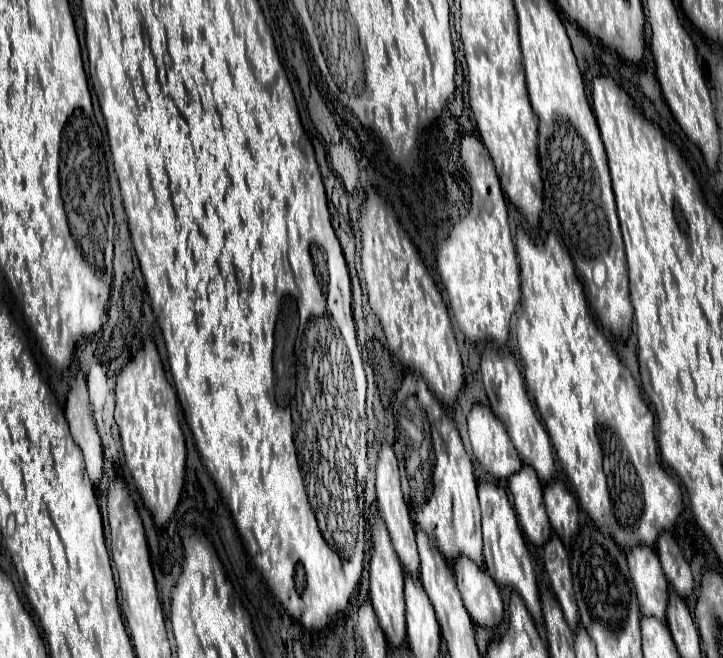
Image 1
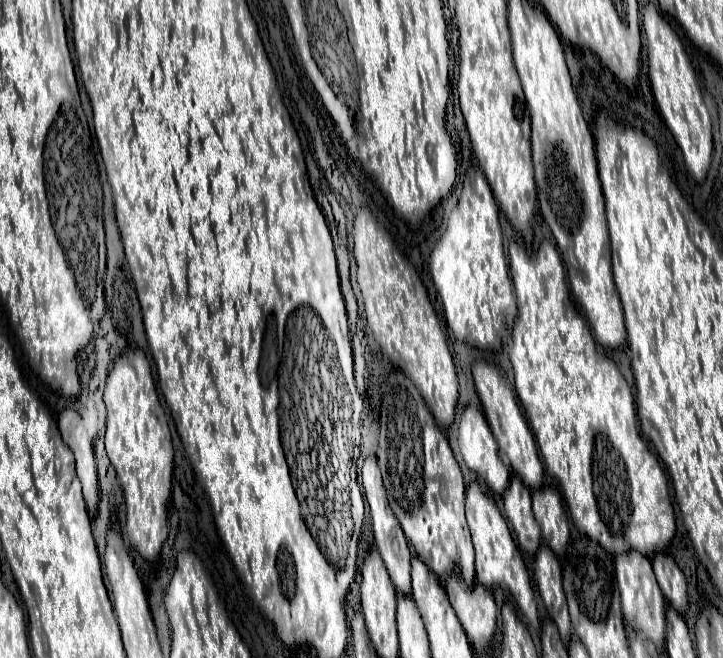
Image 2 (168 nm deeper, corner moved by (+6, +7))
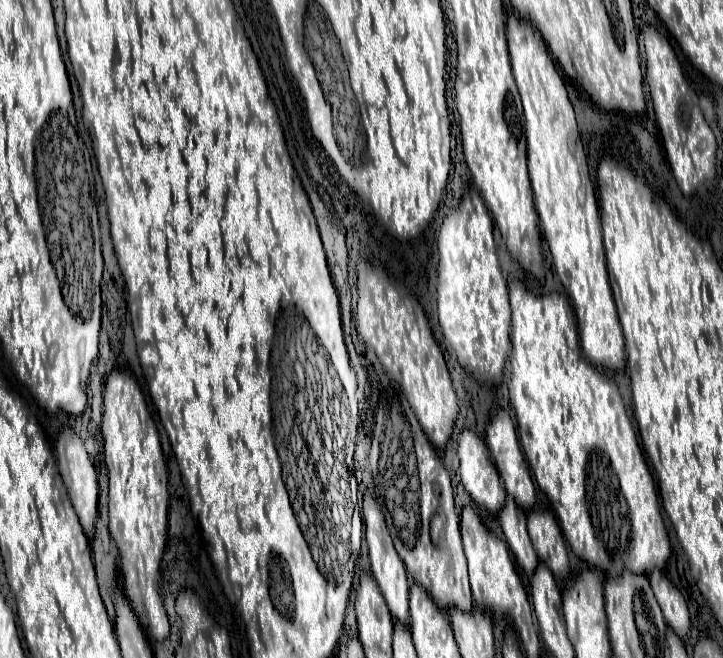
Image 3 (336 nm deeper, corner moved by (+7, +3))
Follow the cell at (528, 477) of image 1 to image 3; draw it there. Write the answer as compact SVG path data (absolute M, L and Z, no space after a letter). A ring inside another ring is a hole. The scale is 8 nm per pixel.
M512 497L506 499L504 509L500 511L500 525L502 531L506 535L506 543L510 547L510 551L514 553L518 565L524 569L524 573L530 577L538 565L538 557L536 551L532 549L532 541L528 537L528 529L526 529L526 517L522 513L522 509L516 505L516 501L512 501Z

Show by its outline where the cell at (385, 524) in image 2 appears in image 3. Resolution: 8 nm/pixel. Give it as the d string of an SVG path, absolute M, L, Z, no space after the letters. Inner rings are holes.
M364 493L362 499L362 515L364 515L364 527L366 527L366 541L368 541L368 549L370 549L370 561L372 561L372 573L380 585L380 591L388 603L388 609L392 613L392 617L396 617L400 623L408 625L410 621L409 613L409 584L404 563L400 561L400 555L394 549L390 531L386 527L386 519L374 499L372 493Z

